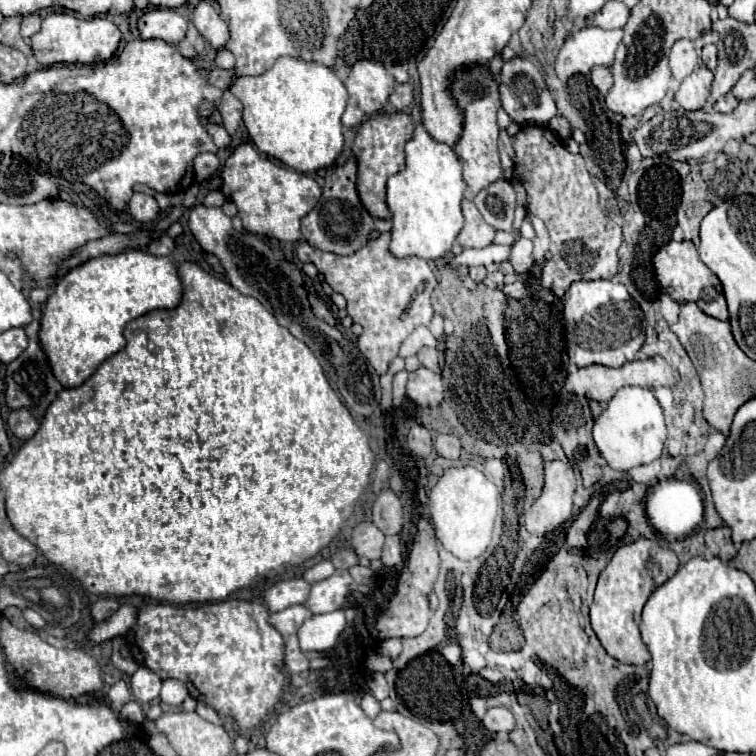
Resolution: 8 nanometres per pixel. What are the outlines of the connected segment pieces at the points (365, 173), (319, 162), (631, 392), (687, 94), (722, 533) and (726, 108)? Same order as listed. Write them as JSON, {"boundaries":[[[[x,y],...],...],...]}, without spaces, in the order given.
{"boundaries":[[[[392,112],[392,114],[376,114],[360,124],[352,152],[358,160],[358,196],[364,208],[374,218],[390,220],[392,212],[386,204],[386,180],[396,174],[404,166],[404,146],[408,138],[414,134],[414,120],[408,112]]],[[[286,56],[260,76],[236,78],[230,92],[244,104],[244,124],[260,152],[298,172],[330,168],[342,156],[344,134],[340,118],[348,92],[330,68]]],[[[640,386],[620,388],[608,402],[608,408],[594,422],[594,442],[610,468],[628,472],[634,466],[650,464],[660,458],[666,442],[662,408],[652,390]]],[[[698,66],[690,76],[686,76],[676,92],[676,102],[684,110],[700,110],[710,94],[710,84],[714,74],[706,66]]],[[[728,526],[714,528],[706,532],[706,546],[712,552],[712,556],[720,558],[722,562],[730,562],[736,556],[736,548],[730,540],[730,530]]],[[[726,94],[722,100],[718,100],[714,104],[714,110],[716,112],[722,112],[722,114],[730,114],[732,110],[736,110],[736,106],[738,106],[738,100],[732,94]]]]}

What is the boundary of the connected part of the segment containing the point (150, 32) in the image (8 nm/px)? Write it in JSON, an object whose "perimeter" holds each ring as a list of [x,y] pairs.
{"perimeter":[[[156,8],[138,20],[138,30],[144,40],[156,38],[178,46],[188,32],[188,20],[170,8]]]}

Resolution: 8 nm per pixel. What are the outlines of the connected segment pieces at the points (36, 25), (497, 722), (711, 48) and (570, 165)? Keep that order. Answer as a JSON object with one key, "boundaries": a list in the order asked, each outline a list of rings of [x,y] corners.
{"boundaries":[[[[38,14],[24,16],[22,18],[22,36],[28,40],[32,34],[36,34],[40,30],[40,24],[42,24],[42,18]]],[[[490,708],[484,716],[484,726],[490,732],[512,732],[516,726],[516,720],[508,708]]],[[[706,44],[702,48],[702,62],[710,68],[710,70],[716,70],[716,46],[714,44]]],[[[544,126],[520,128],[520,132],[512,138],[512,144],[514,144],[514,152],[516,152],[514,168],[528,194],[526,210],[530,214],[538,216],[546,224],[548,234],[550,234],[552,260],[548,260],[542,268],[542,286],[550,288],[556,296],[564,296],[564,292],[576,280],[614,278],[618,272],[618,254],[616,252],[622,244],[622,228],[602,212],[596,186],[592,184],[592,178],[584,166],[584,158],[580,154],[566,152],[564,144],[554,136],[554,132]]]]}

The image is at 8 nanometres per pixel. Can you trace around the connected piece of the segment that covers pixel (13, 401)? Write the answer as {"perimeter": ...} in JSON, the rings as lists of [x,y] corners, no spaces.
{"perimeter":[[[34,308],[32,316],[34,316],[34,320],[26,326],[26,334],[28,334],[28,340],[30,340],[28,348],[14,362],[10,362],[6,366],[6,402],[8,402],[8,406],[12,410],[30,408],[36,414],[36,418],[42,418],[46,408],[52,404],[56,394],[62,390],[62,384],[54,378],[50,362],[48,362],[48,356],[44,354],[44,348],[42,348],[40,338],[38,338],[42,312],[38,308]]]}

